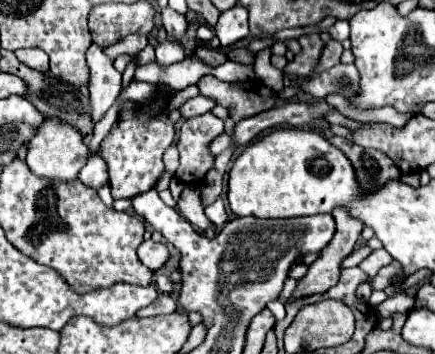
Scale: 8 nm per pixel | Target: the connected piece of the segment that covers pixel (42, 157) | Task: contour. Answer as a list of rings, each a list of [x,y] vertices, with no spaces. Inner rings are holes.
[[[46,119],[36,135],[30,139],[28,143],[28,155],[26,155],[26,163],[30,167],[30,171],[34,175],[40,175],[40,177],[50,177],[50,179],[76,179],[80,169],[86,165],[88,161],[88,147],[82,143],[82,135],[76,127],[68,125],[68,123],[62,123],[60,119]]]

